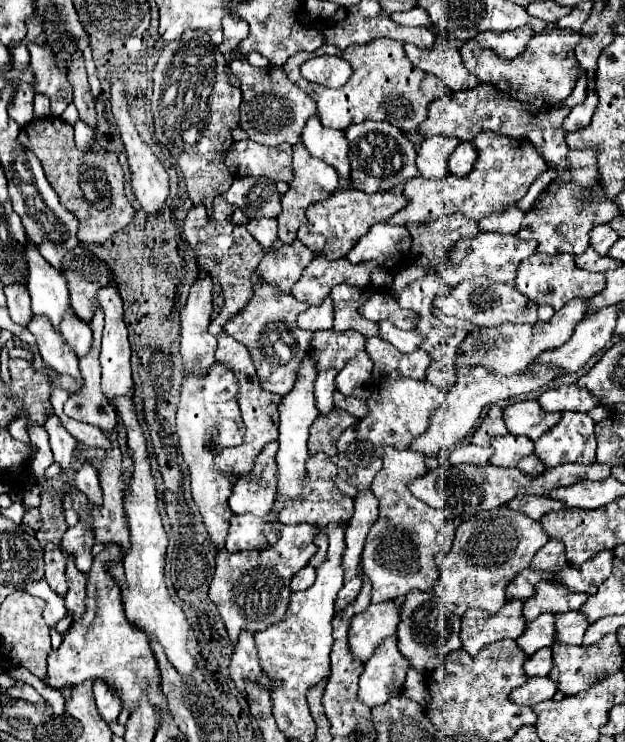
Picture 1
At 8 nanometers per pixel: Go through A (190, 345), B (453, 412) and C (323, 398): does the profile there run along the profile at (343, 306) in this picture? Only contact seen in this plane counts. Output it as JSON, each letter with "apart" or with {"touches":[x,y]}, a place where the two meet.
{"A":"apart","B":"apart","C":"apart"}

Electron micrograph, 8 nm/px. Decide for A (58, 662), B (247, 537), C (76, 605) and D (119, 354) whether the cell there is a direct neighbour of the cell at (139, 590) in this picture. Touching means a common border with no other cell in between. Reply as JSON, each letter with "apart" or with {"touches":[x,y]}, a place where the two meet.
{"A":{"touches":[130,620]},"B":"apart","C":"apart","D":{"touches":[122,395]}}

